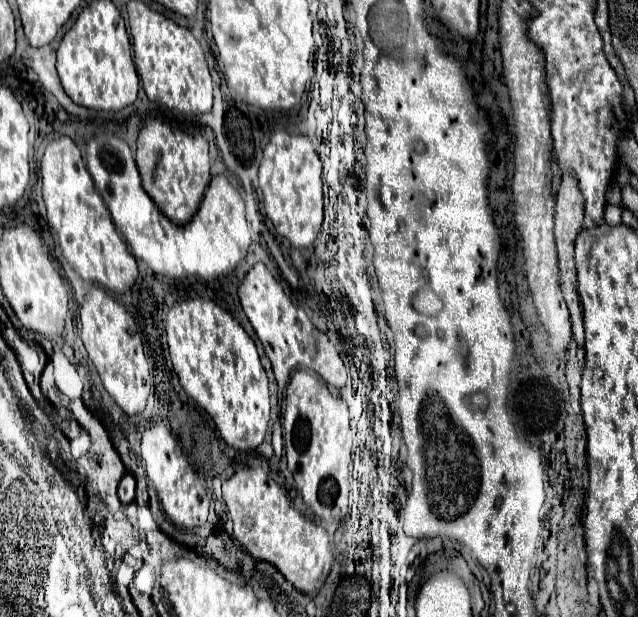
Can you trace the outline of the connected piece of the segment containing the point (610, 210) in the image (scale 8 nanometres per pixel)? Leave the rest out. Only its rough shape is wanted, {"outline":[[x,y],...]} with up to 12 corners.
{"outline":[[605,206],[605,224],[621,224],[619,206]]}

